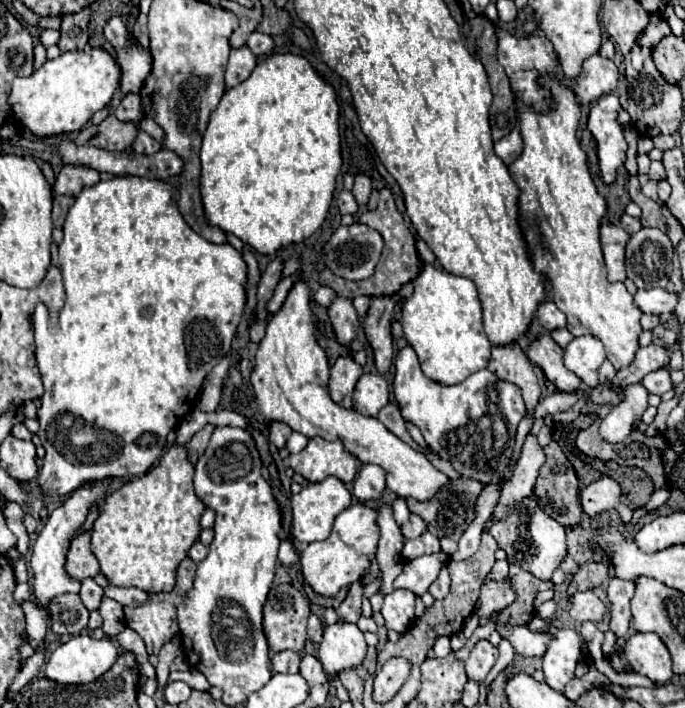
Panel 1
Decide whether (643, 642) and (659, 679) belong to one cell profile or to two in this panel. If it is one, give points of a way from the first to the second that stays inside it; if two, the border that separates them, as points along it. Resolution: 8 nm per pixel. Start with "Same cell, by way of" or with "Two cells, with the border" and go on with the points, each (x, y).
Same cell, by way of (651, 661)

